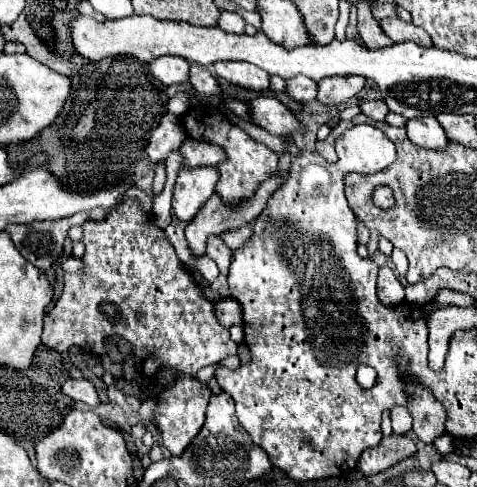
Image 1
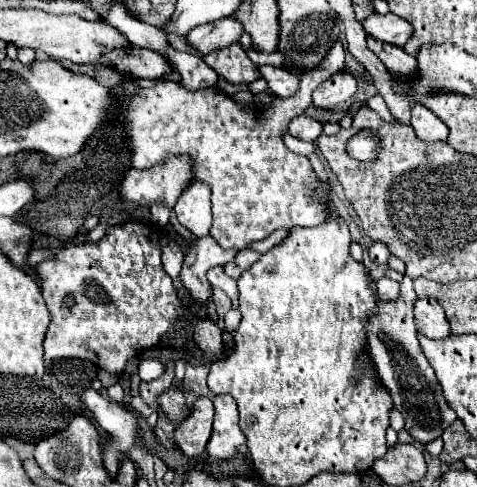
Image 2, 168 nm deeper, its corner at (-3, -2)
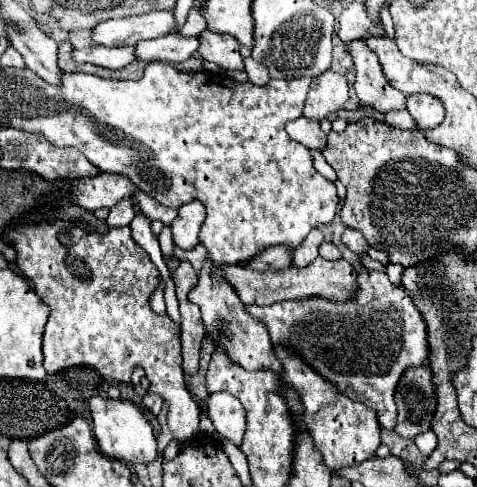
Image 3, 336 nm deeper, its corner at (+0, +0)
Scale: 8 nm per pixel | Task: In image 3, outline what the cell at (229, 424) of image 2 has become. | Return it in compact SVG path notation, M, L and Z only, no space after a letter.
M211 393L207 401L215 431L239 447L245 435L245 409L241 401L231 393Z

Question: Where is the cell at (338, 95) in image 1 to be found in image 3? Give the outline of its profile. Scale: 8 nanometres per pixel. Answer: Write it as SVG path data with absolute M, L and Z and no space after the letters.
M325 71L323 75L313 79L303 115L307 119L323 121L329 115L337 113L347 99L349 99L347 79L341 73Z

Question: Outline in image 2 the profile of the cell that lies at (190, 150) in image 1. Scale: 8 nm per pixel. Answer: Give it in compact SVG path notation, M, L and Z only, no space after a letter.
M188 155L166 157L164 163L152 169L130 169L120 187L120 195L136 203L164 201L174 207L174 201L184 193L194 177L194 163Z

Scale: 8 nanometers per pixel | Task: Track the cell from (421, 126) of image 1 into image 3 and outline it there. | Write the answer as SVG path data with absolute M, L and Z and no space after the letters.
M429 93L409 95L407 97L407 111L417 121L419 129L437 127L445 117L445 109L443 109L441 99L437 99L435 95L429 95Z

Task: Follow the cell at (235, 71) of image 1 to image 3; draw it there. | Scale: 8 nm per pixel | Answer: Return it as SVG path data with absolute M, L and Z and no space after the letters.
M203 31L197 35L199 39L199 55L205 61L211 61L229 71L241 71L243 59L239 55L239 43L231 39L231 35L215 35L211 31Z

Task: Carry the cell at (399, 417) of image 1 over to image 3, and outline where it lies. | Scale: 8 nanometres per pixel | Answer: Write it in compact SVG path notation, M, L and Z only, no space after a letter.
M365 271L365 273L357 273L357 295L349 301L333 301L333 299L325 299L325 297L309 297L309 299L295 299L295 301L281 301L281 303L273 303L273 305L267 305L267 307L261 307L261 305L247 305L247 311L251 311L251 315L255 315L257 319L263 319L263 323L267 325L269 329L269 335L271 335L271 341L275 347L287 347L291 351L295 351L297 355L301 355L301 359L305 363L311 365L311 369L315 369L323 379L327 379L329 383L333 383L339 393L343 393L345 397L353 399L353 401L359 401L359 403L365 403L367 407L371 407L375 413L377 413L377 421L383 429L395 429L397 425L397 407L395 407L395 387L401 379L401 375L409 369L409 367L419 367L427 361L427 329L423 325L423 319L417 311L417 307L411 303L411 299L407 299L403 287L399 285L393 285L387 275L383 271Z

